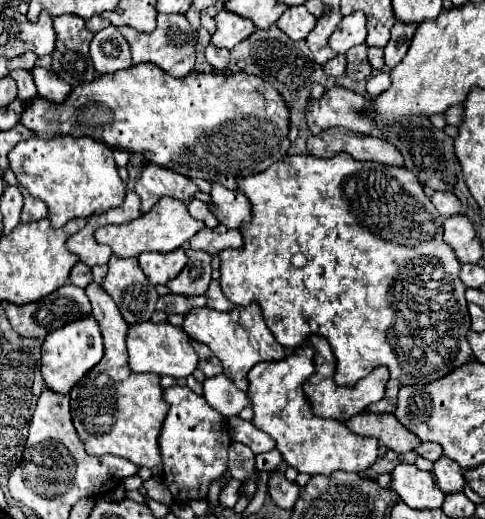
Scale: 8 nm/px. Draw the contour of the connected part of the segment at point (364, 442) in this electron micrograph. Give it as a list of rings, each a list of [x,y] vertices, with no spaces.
[[[306,343],[294,349],[286,359],[270,365],[258,363],[250,369],[248,397],[252,399],[254,425],[276,441],[276,449],[282,453],[290,467],[308,475],[330,475],[332,471],[364,471],[378,457],[378,441],[374,437],[362,437],[348,431],[346,423],[336,419],[322,419],[312,413],[304,395],[302,383],[314,373],[312,363],[314,349]]]

